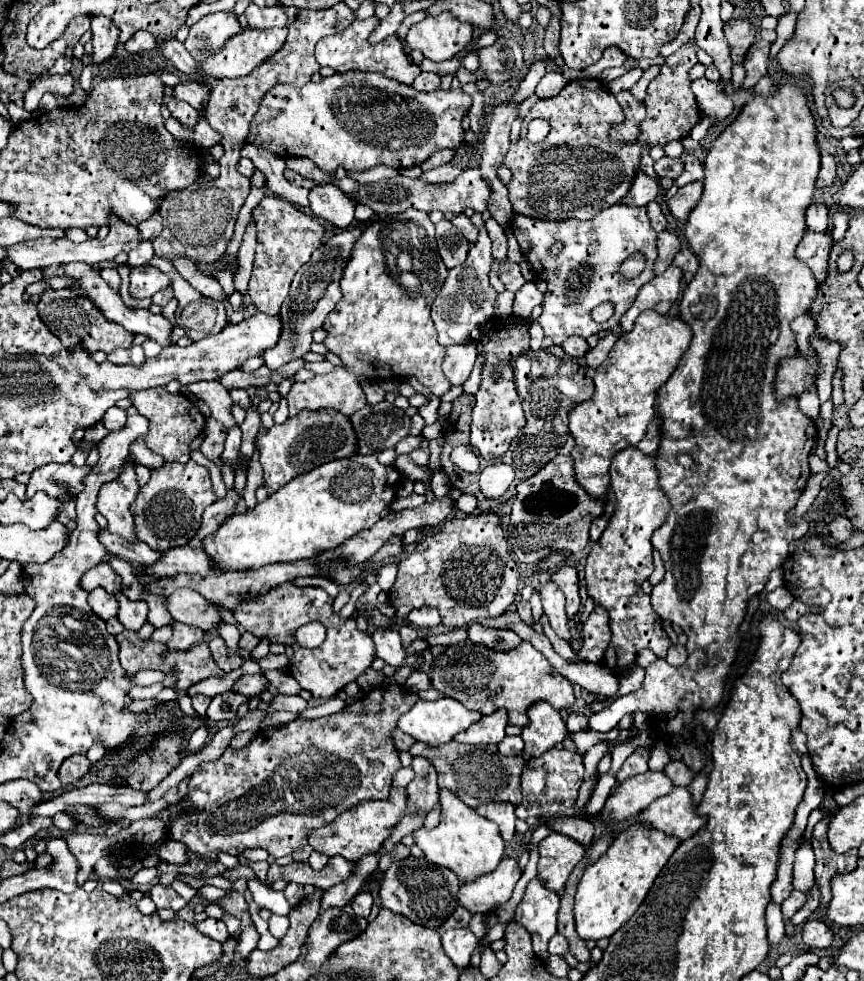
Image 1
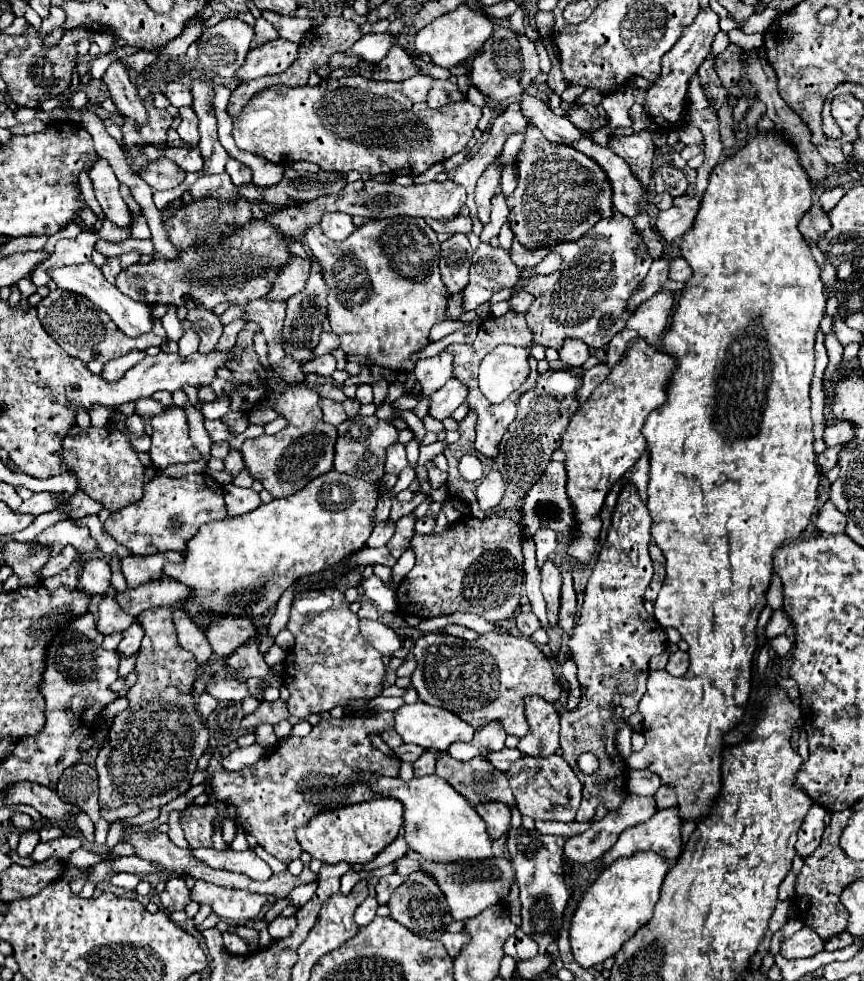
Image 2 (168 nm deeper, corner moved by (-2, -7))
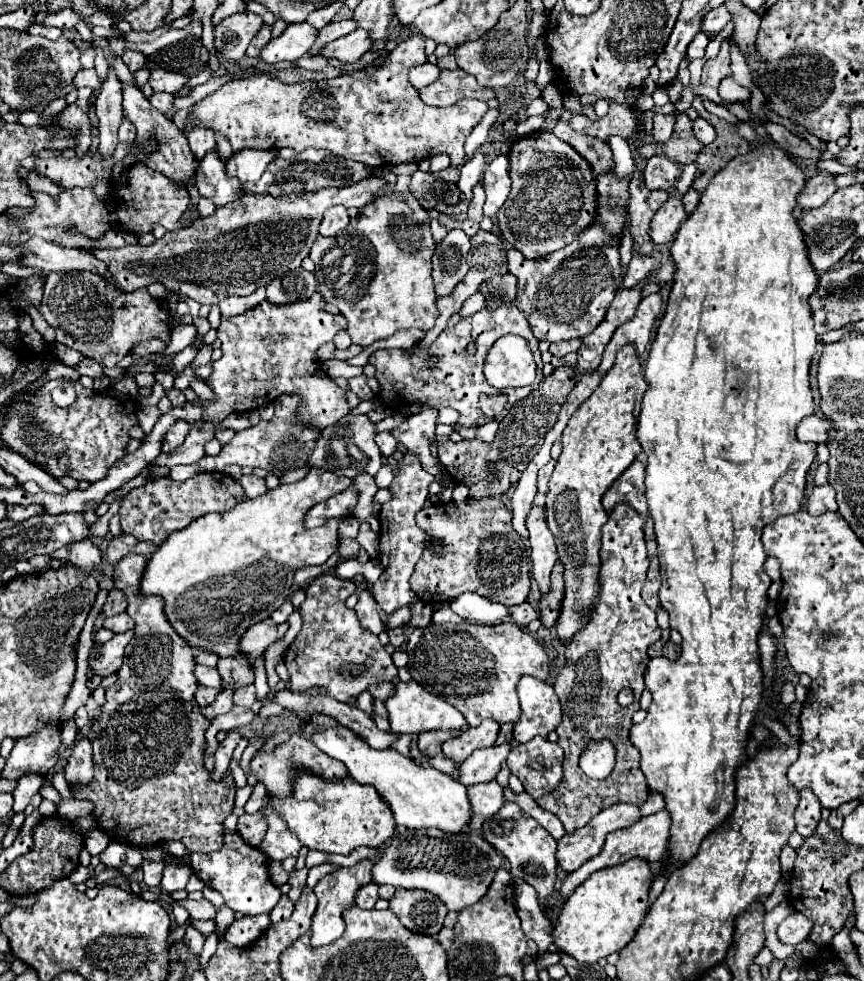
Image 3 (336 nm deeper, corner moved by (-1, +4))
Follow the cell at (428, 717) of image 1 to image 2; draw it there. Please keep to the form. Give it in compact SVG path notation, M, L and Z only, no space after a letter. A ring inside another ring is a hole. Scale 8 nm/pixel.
M417 700L415 704L403 704L399 710L395 710L395 732L407 744L417 744L425 750L437 748L437 750L443 750L443 752L453 742L469 742L475 734L475 730L467 722L463 722L459 716L455 716L455 714L443 710L443 708L423 704L421 700Z

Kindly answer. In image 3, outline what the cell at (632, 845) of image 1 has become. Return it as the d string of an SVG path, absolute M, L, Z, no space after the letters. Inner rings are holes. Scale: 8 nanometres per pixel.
M632 857L626 863L596 871L576 887L564 903L552 933L556 947L570 953L580 963L596 963L598 959L620 951L634 937L648 911L652 877L652 867L642 857Z

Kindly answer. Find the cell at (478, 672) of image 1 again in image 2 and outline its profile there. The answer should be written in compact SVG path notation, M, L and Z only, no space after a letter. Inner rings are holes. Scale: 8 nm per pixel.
M429 632L429 634L423 634L413 644L413 658L417 660L417 668L411 674L411 684L417 690L419 700L457 714L475 730L483 728L485 724L489 724L493 720L499 720L507 734L521 738L529 732L525 712L523 712L523 698L529 694L537 694L549 702L555 702L561 696L561 686L553 674L549 660L525 636L487 632L487 634L481 634L479 640L467 642L467 640L459 640L459 638L443 634L443 632Z

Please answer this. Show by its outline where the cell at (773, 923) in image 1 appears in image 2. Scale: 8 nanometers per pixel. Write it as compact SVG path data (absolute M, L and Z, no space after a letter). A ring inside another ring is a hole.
M789 872L789 876L783 880L783 884L779 886L779 900L789 900L793 896L793 886L795 886L795 872Z

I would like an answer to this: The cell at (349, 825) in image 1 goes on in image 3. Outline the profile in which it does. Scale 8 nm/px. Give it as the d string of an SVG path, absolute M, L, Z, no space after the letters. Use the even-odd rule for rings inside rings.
M298 773L298 781L294 781L294 797L290 797L290 801L274 801L274 807L278 809L278 813L282 813L282 819L288 823L288 827L296 831L302 845L324 853L350 855L360 845L380 847L386 839L394 835L394 815L388 803L374 787L358 785L354 779L330 783L320 781L320 777L310 777L310 773Z

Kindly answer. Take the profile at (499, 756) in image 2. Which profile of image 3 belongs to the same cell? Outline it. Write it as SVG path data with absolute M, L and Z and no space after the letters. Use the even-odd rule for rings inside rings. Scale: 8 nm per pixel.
M502 743L502 745L492 745L474 751L466 761L460 763L460 773L458 781L464 785L474 785L474 783L486 783L494 779L506 761L512 745Z

